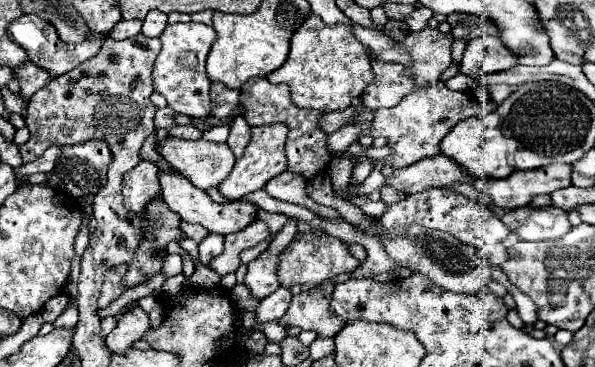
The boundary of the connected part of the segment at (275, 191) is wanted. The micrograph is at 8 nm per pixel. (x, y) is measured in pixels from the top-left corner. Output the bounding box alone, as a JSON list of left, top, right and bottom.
[265,172,339,218]

